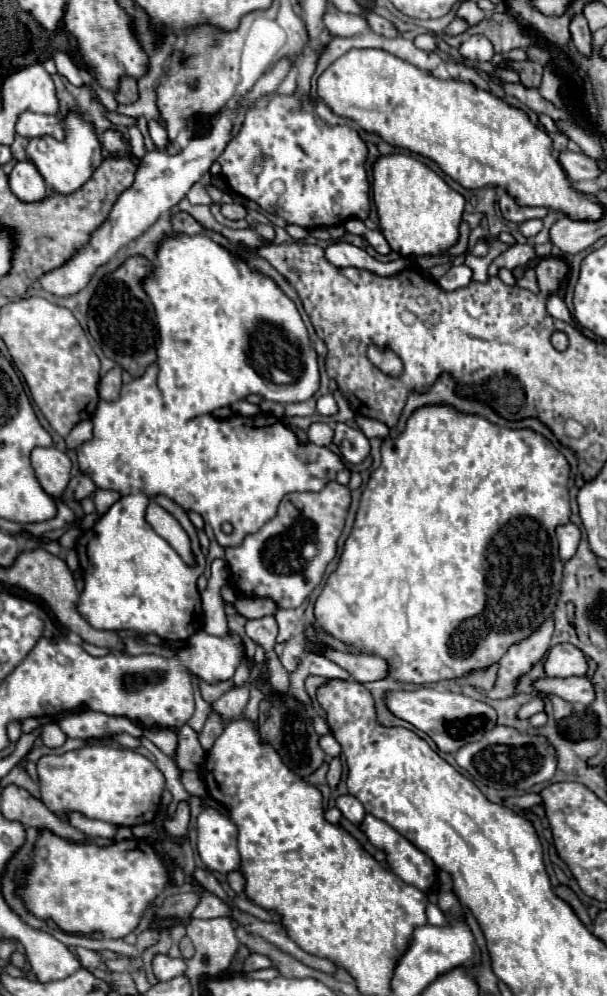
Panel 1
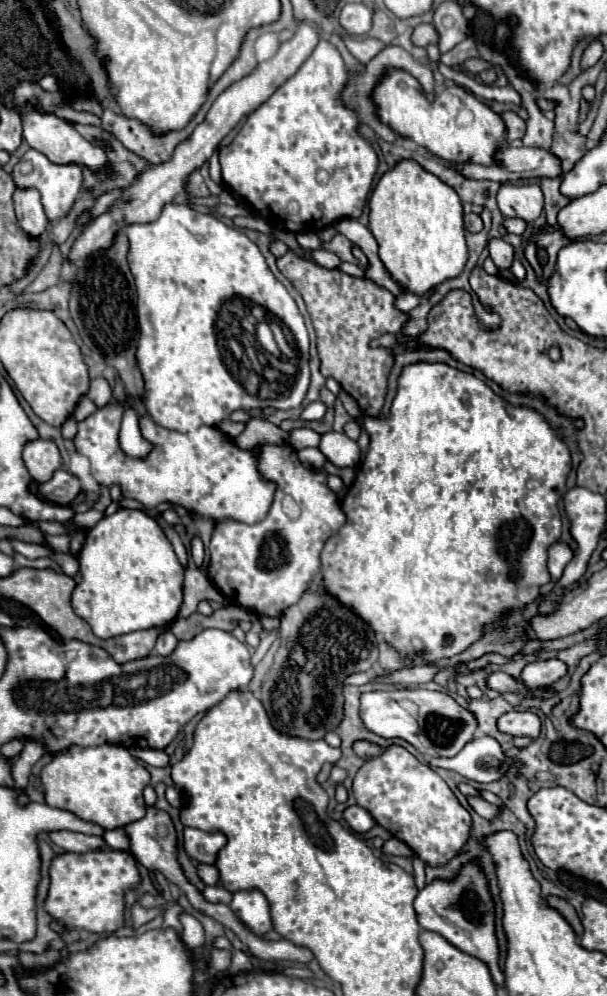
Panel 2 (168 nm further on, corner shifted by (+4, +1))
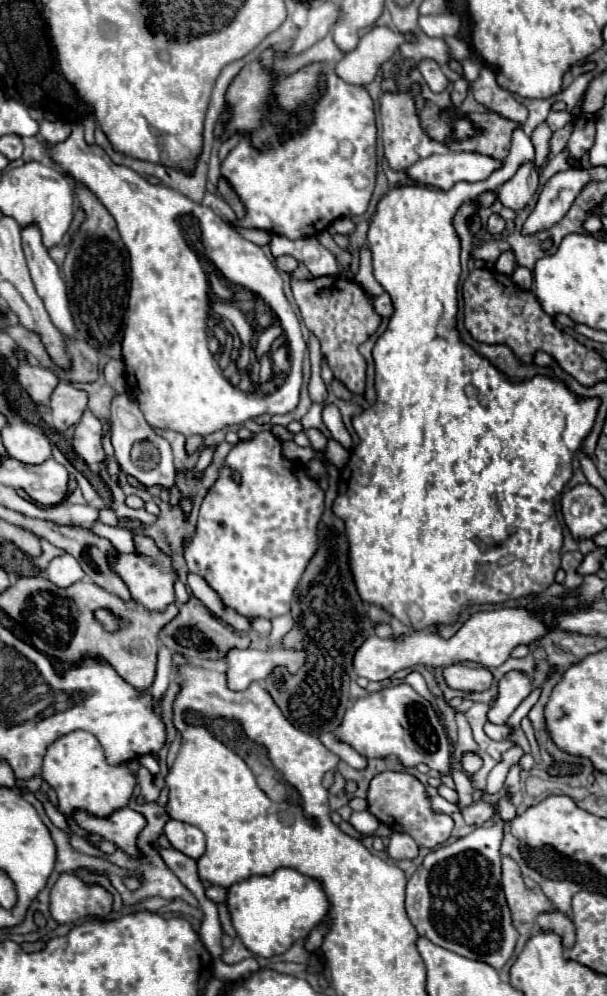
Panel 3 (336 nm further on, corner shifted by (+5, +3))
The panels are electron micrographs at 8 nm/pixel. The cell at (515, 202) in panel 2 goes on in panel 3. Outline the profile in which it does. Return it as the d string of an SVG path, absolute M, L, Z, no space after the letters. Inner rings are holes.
M523 162L517 170L517 174L507 180L499 190L497 190L497 198L503 206L517 210L517 208L525 208L529 204L529 200L535 196L539 186L539 174L533 162Z

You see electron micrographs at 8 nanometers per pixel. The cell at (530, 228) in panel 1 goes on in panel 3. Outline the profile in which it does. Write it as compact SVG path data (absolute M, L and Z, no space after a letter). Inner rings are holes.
M491 214L491 216L489 216L489 222L487 222L487 232L493 234L493 236L497 236L497 234L501 234L503 230L505 230L505 220L503 220L499 214Z

